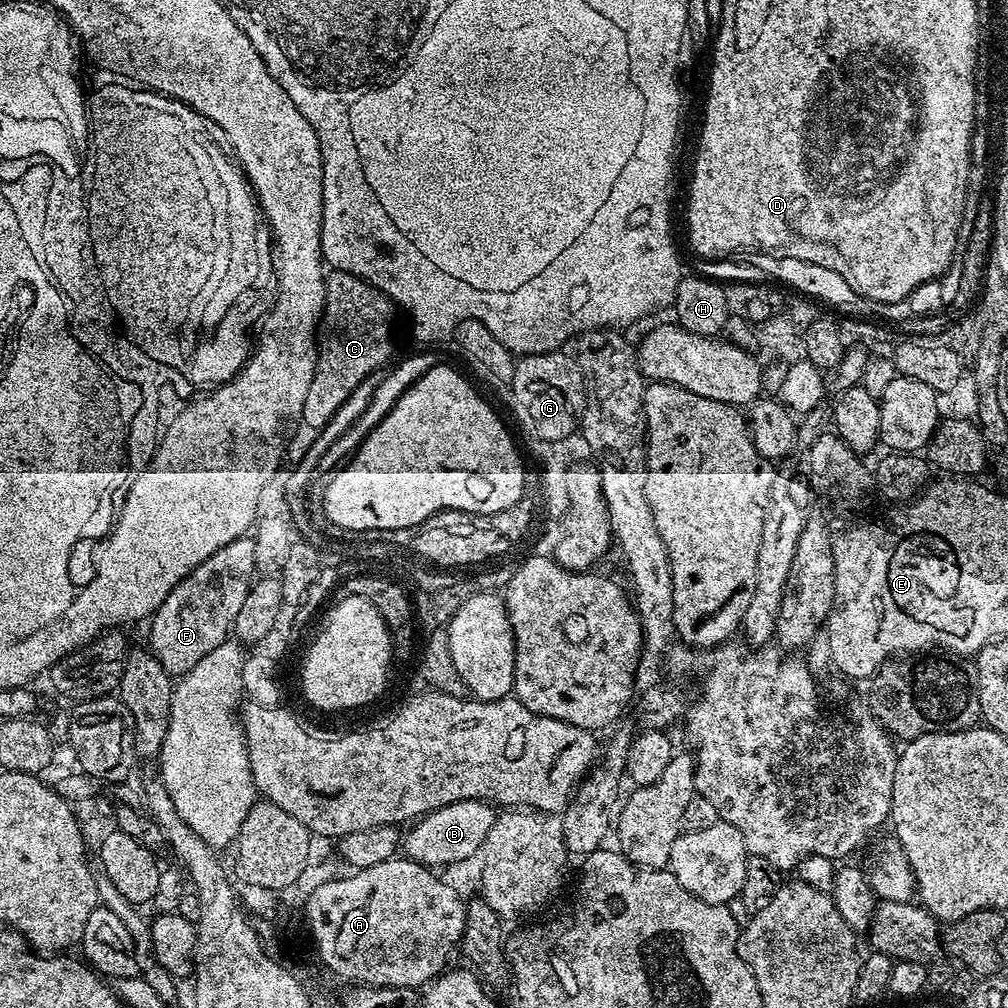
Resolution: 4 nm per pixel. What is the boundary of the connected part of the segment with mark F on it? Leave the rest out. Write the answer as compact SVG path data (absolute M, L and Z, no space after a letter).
M251 535L239 536L234 542L222 546L206 562L202 562L190 573L162 602L162 606L150 617L152 629L148 632L147 647L152 656L158 658L169 676L179 678L185 676L210 650L229 639L233 624L242 607L248 591L257 575L255 539Z

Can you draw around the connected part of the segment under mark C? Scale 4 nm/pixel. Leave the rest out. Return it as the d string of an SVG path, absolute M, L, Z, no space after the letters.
M333 271L324 282L324 315L318 325L318 351L316 369L310 382L310 391L306 393L306 402L302 402L300 420L311 430L318 430L334 418L334 410L350 398L350 390L358 382L366 379L371 372L381 371L384 363L392 356L392 311L394 305L383 292L373 288L367 280L351 276L349 272Z

